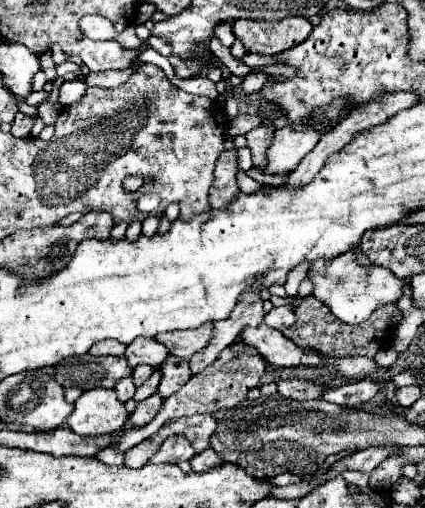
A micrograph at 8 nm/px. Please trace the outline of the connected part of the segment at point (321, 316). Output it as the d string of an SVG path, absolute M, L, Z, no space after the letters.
M306 296L306 298L302 298L302 304L294 310L296 322L290 328L286 328L284 334L294 344L298 344L302 348L308 348L308 346L316 348L328 356L368 356L368 358L374 358L376 350L382 348L388 338L388 334L386 334L386 330L390 328L388 320L396 312L398 312L396 304L386 304L386 308L378 308L378 312L374 312L374 316L370 316L370 320L366 320L366 324L350 326L350 324L342 324L330 312L330 308L326 308L322 302L310 302L310 296Z

